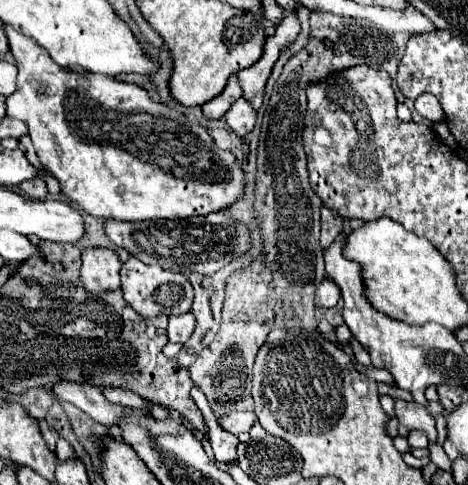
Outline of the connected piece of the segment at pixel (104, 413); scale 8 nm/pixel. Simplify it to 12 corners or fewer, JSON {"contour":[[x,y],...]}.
{"contour":[[60,381],[54,395],[118,433],[130,411],[110,403],[88,383]]}

